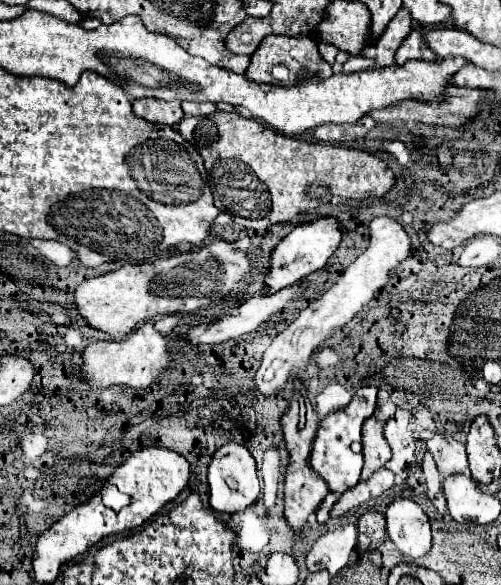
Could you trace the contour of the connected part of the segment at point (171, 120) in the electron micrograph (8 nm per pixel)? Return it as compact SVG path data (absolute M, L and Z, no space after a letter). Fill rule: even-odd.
M136 99L136 101L132 101L132 109L134 109L134 115L138 115L146 121L164 123L170 127L184 117L178 101L166 103L160 99Z

